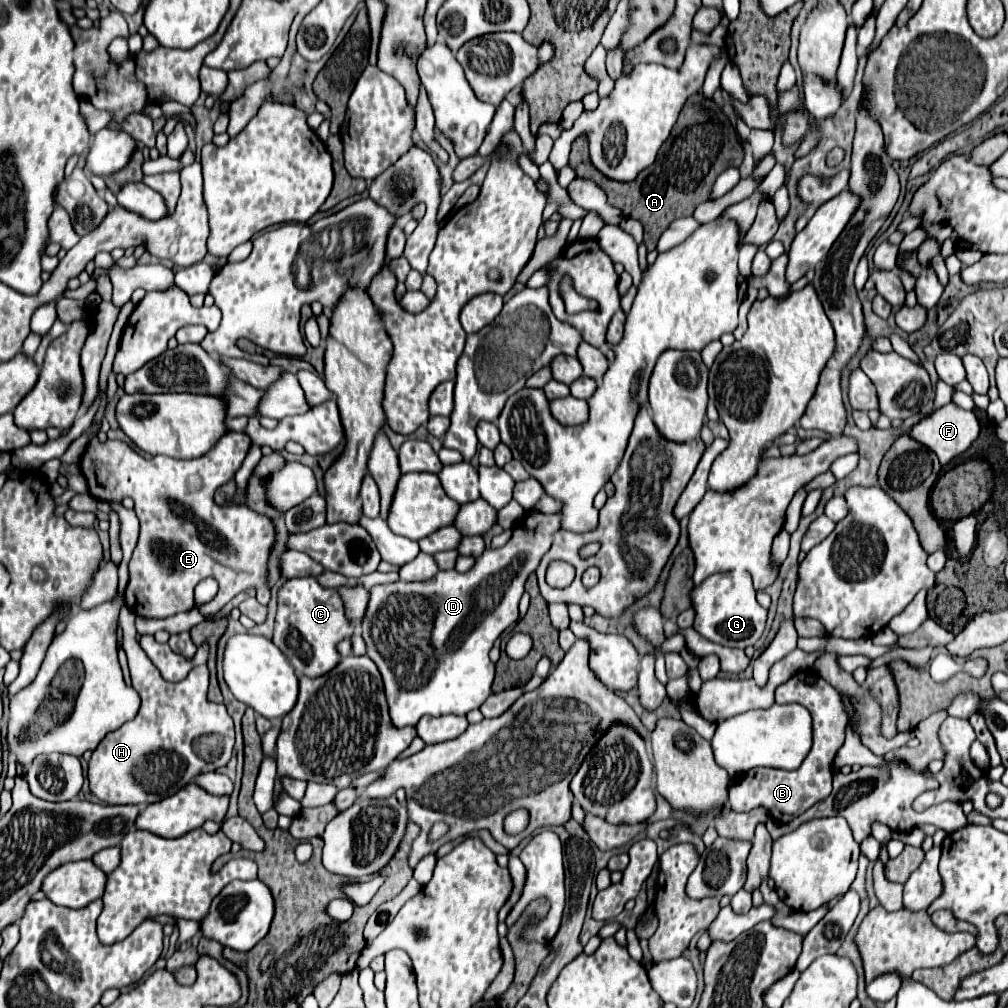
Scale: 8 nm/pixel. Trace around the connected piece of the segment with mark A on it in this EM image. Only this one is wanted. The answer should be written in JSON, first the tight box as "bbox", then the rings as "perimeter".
{"bbox":[568,94,742,252],"perimeter":[[[694,94],[682,108],[680,118],[670,138],[660,148],[656,162],[642,170],[634,182],[614,182],[600,174],[588,158],[588,138],[584,138],[584,134],[574,140],[568,166],[576,170],[578,178],[596,182],[606,192],[610,206],[620,208],[626,218],[642,222],[644,244],[648,252],[652,252],[668,224],[676,218],[692,216],[698,204],[708,202],[716,176],[722,174],[728,164],[740,164],[742,156],[742,146],[724,112],[716,106],[714,100],[706,100],[702,94]]]}

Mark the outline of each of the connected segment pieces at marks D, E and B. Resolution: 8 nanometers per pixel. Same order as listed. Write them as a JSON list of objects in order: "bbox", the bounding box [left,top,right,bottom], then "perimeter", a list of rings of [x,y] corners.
[{"bbox":[362,510,560,728],"perimeter":[[[530,510],[524,516],[524,522],[514,526],[512,538],[502,548],[486,548],[482,556],[476,558],[476,564],[466,574],[456,570],[438,572],[432,580],[426,582],[394,582],[374,586],[370,590],[368,612],[362,622],[362,636],[368,646],[370,660],[378,666],[384,692],[388,698],[388,712],[396,728],[416,726],[424,716],[444,716],[444,714],[462,714],[482,706],[482,702],[492,694],[494,664],[488,658],[490,648],[496,638],[512,624],[518,622],[518,602],[524,594],[524,584],[542,556],[552,546],[552,534],[560,530],[560,514],[544,514],[540,510]]]},{"bbox":[78,432,276,618],"perimeter":[[[228,432],[228,434],[220,440],[220,444],[216,444],[208,454],[204,454],[204,456],[200,456],[200,458],[194,458],[194,460],[174,460],[174,458],[168,458],[168,456],[160,456],[160,458],[146,460],[146,458],[142,458],[136,450],[132,450],[126,442],[122,442],[122,440],[106,440],[106,442],[100,442],[98,436],[86,446],[86,450],[84,450],[78,466],[80,466],[82,476],[84,476],[86,482],[88,482],[88,492],[90,492],[90,496],[96,498],[96,500],[104,500],[104,502],[120,502],[122,498],[132,498],[132,500],[134,500],[136,514],[138,514],[138,518],[140,518],[140,538],[138,538],[138,544],[136,544],[136,548],[134,548],[132,560],[130,560],[130,582],[128,582],[126,592],[124,592],[126,606],[128,606],[136,616],[144,616],[144,618],[168,618],[168,616],[174,616],[174,614],[178,614],[178,612],[188,612],[188,610],[192,610],[192,608],[194,608],[194,588],[196,588],[196,584],[198,584],[202,578],[206,578],[206,576],[216,578],[218,584],[220,584],[220,588],[218,588],[218,594],[216,594],[214,600],[210,600],[208,604],[202,604],[202,606],[200,606],[200,612],[202,612],[202,614],[214,614],[214,612],[218,612],[218,610],[220,610],[222,606],[226,606],[236,594],[240,594],[240,592],[244,592],[244,590],[248,590],[248,588],[256,588],[256,592],[264,592],[264,600],[260,600],[260,602],[268,602],[268,600],[270,600],[268,558],[270,558],[270,552],[272,552],[274,542],[276,542],[274,522],[272,522],[266,514],[258,514],[258,512],[248,510],[248,508],[220,508],[220,506],[216,506],[216,502],[212,500],[216,486],[226,484],[226,482],[230,482],[230,480],[236,476],[236,472],[240,470],[246,454],[248,454],[248,450],[250,450],[250,444],[252,444],[252,440],[250,440],[246,434],[242,434],[242,432]]]},{"bbox":[730,670,846,822],"perimeter":[[[814,670],[798,672],[788,682],[784,682],[776,690],[776,702],[778,704],[790,704],[798,702],[804,704],[806,710],[812,714],[812,734],[814,744],[806,760],[798,770],[786,772],[778,768],[756,768],[748,770],[732,788],[730,788],[730,806],[734,812],[750,812],[752,808],[764,806],[774,820],[790,822],[792,818],[806,812],[812,804],[824,800],[832,792],[832,764],[838,748],[844,742],[844,726],[846,726],[846,714],[840,700],[840,692],[828,682],[824,682]]]}]

